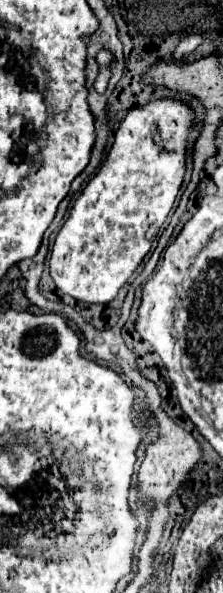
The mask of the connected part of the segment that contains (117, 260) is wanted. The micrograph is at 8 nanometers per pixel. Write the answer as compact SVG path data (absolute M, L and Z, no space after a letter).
M175 98L151 100L137 112L129 112L125 116L115 134L115 142L107 154L107 160L83 188L81 196L73 204L67 222L55 238L49 268L51 278L61 292L87 304L109 304L117 296L121 286L131 278L131 274L151 250L169 210L173 208L173 202L185 178L185 144L189 132L193 130L193 124L195 110L191 108L191 104Z

